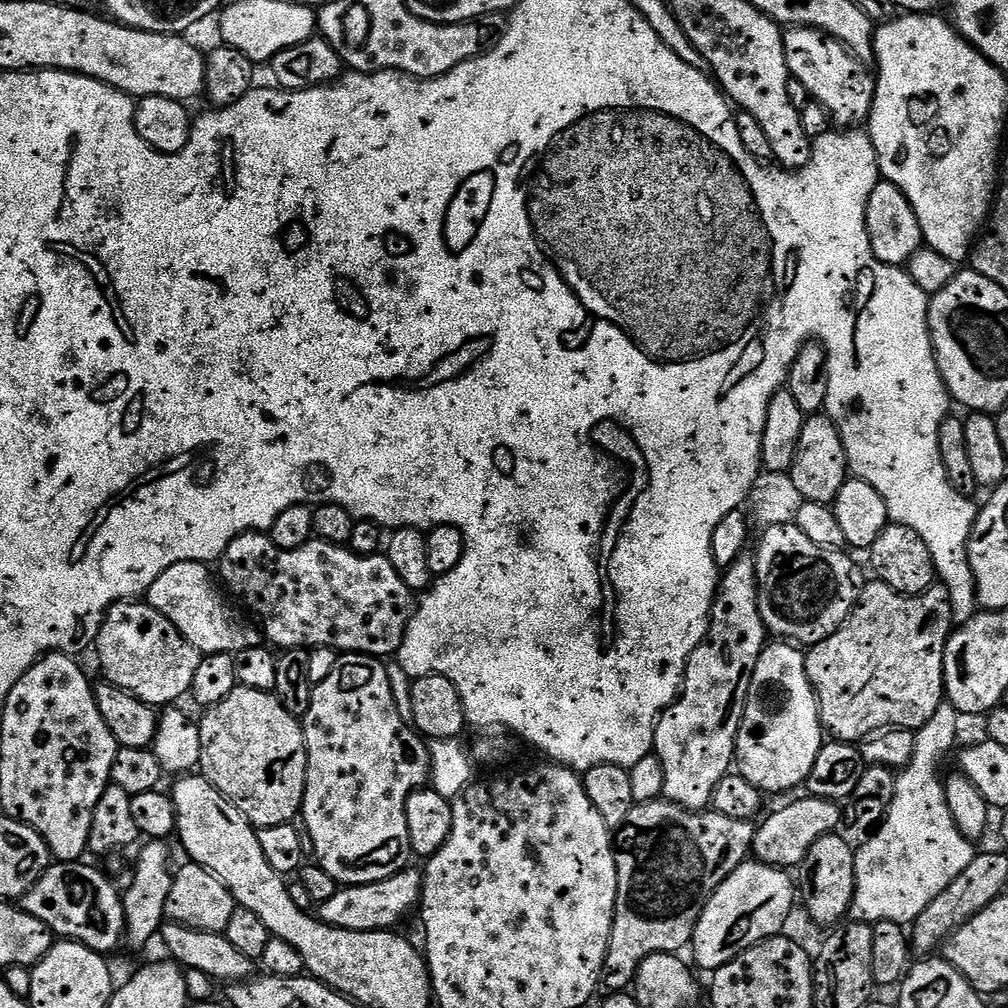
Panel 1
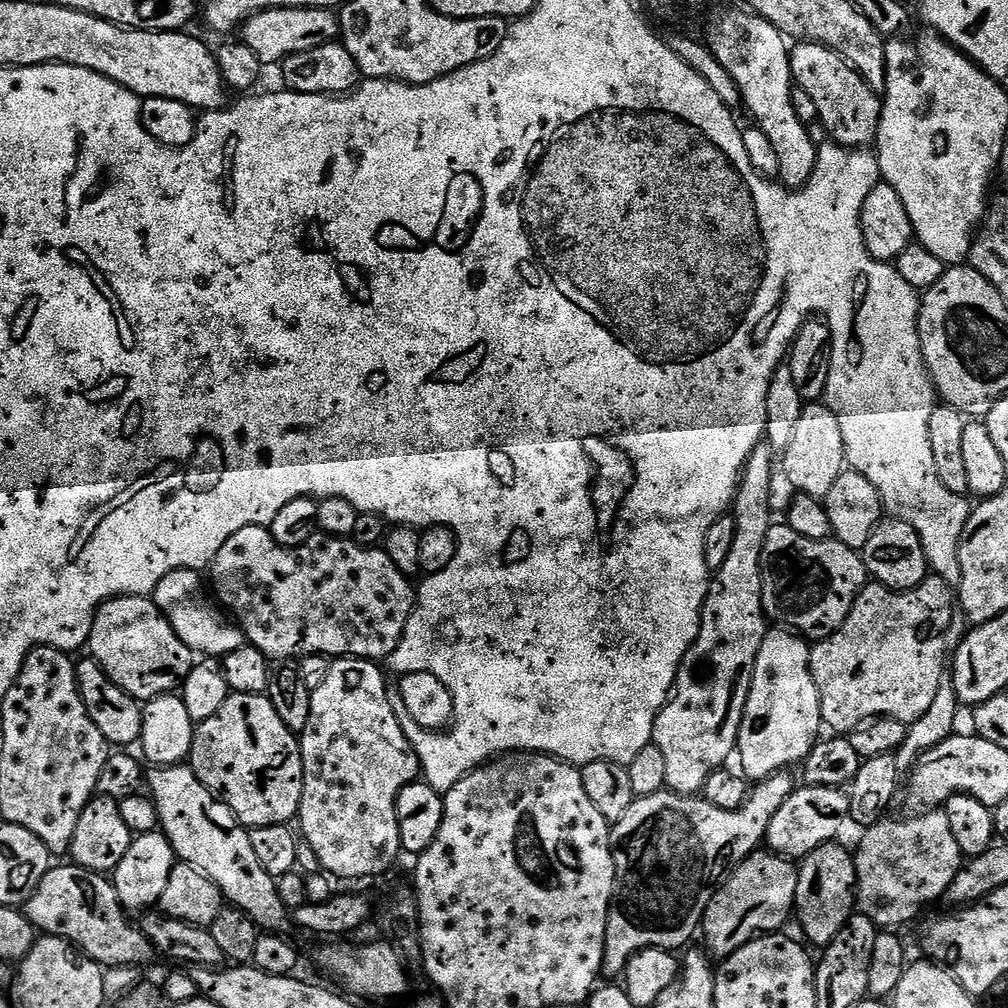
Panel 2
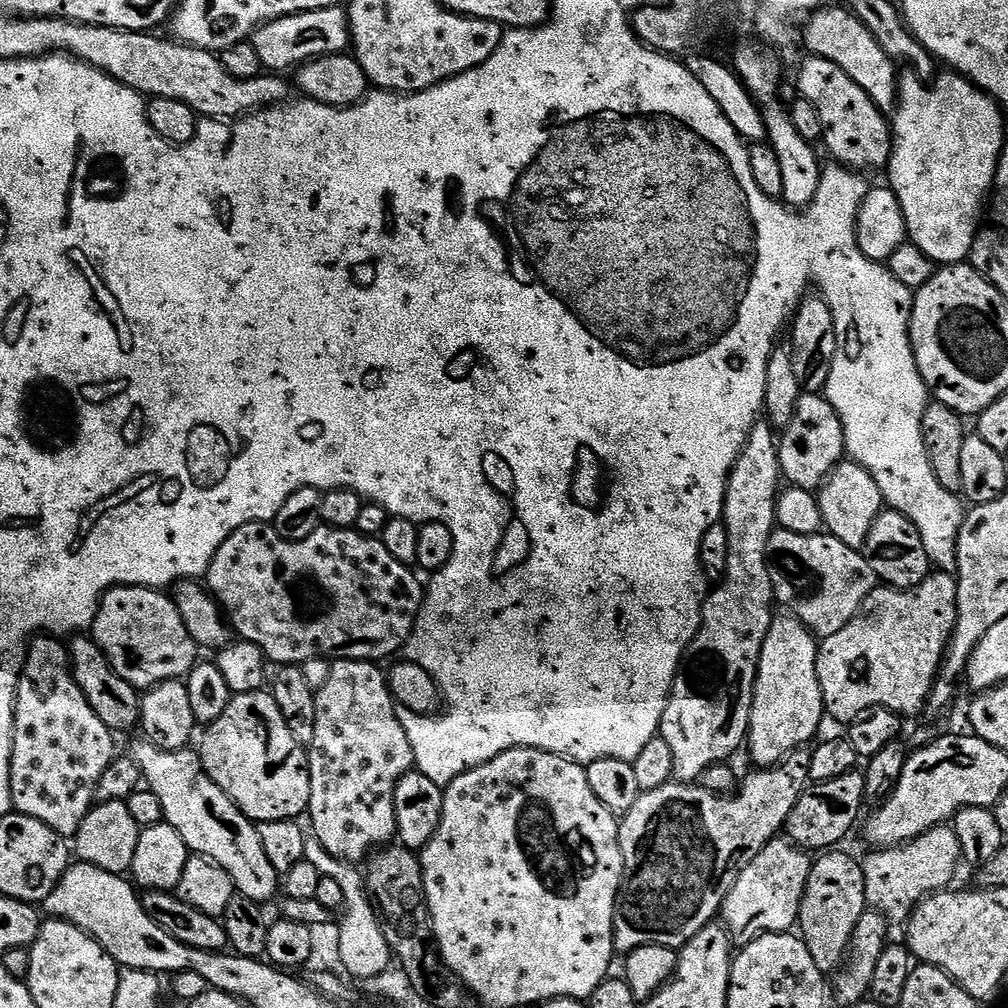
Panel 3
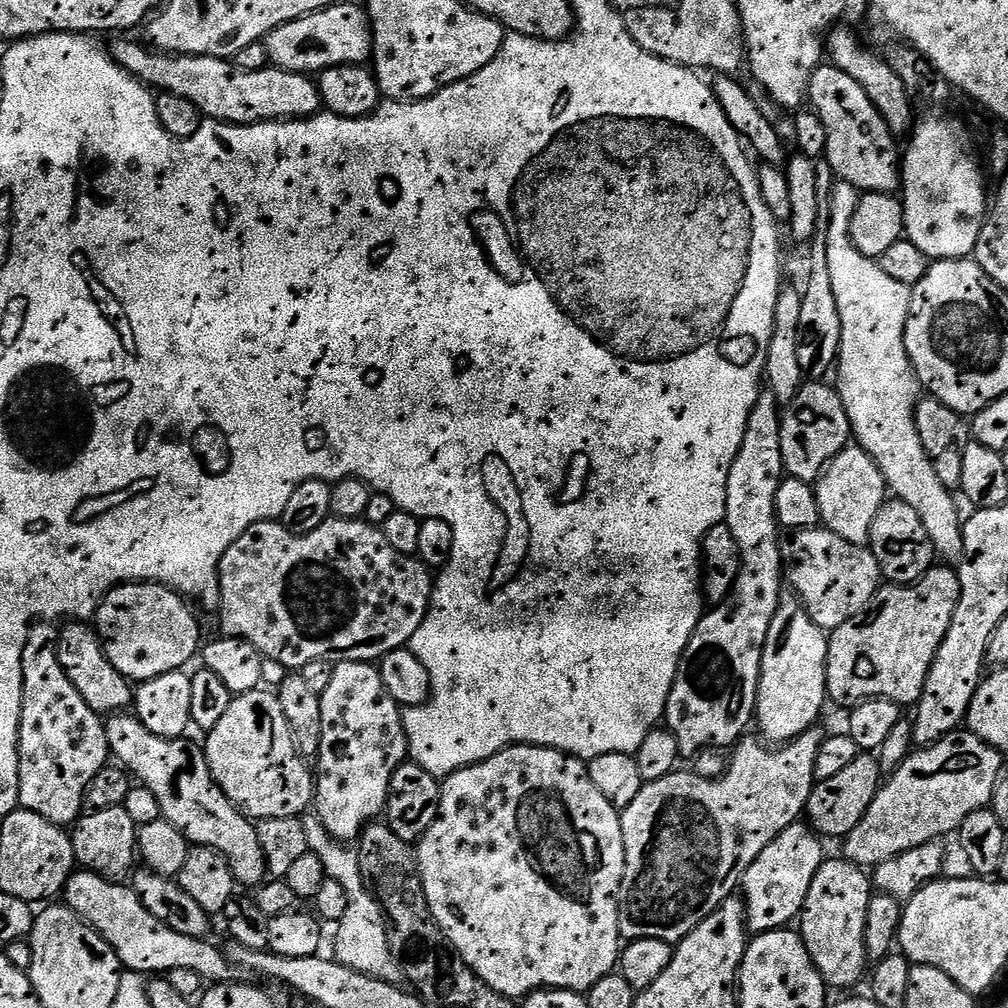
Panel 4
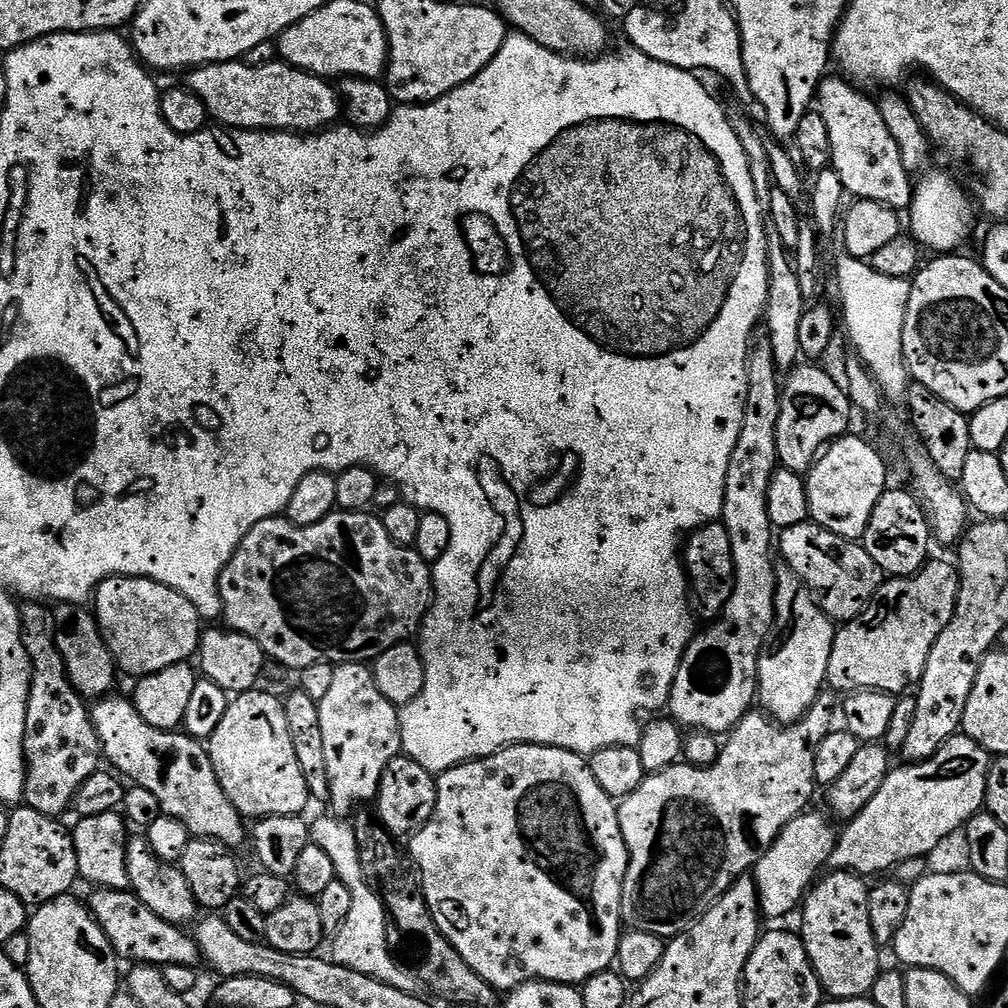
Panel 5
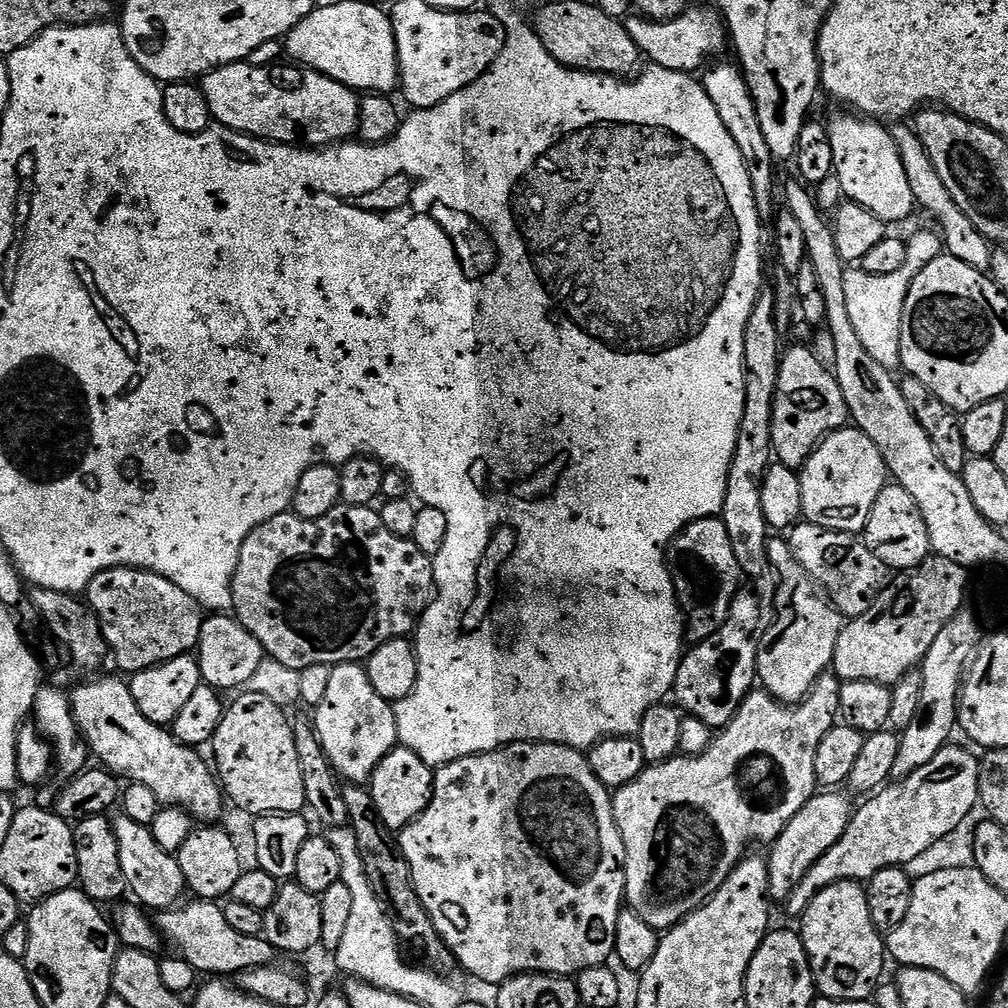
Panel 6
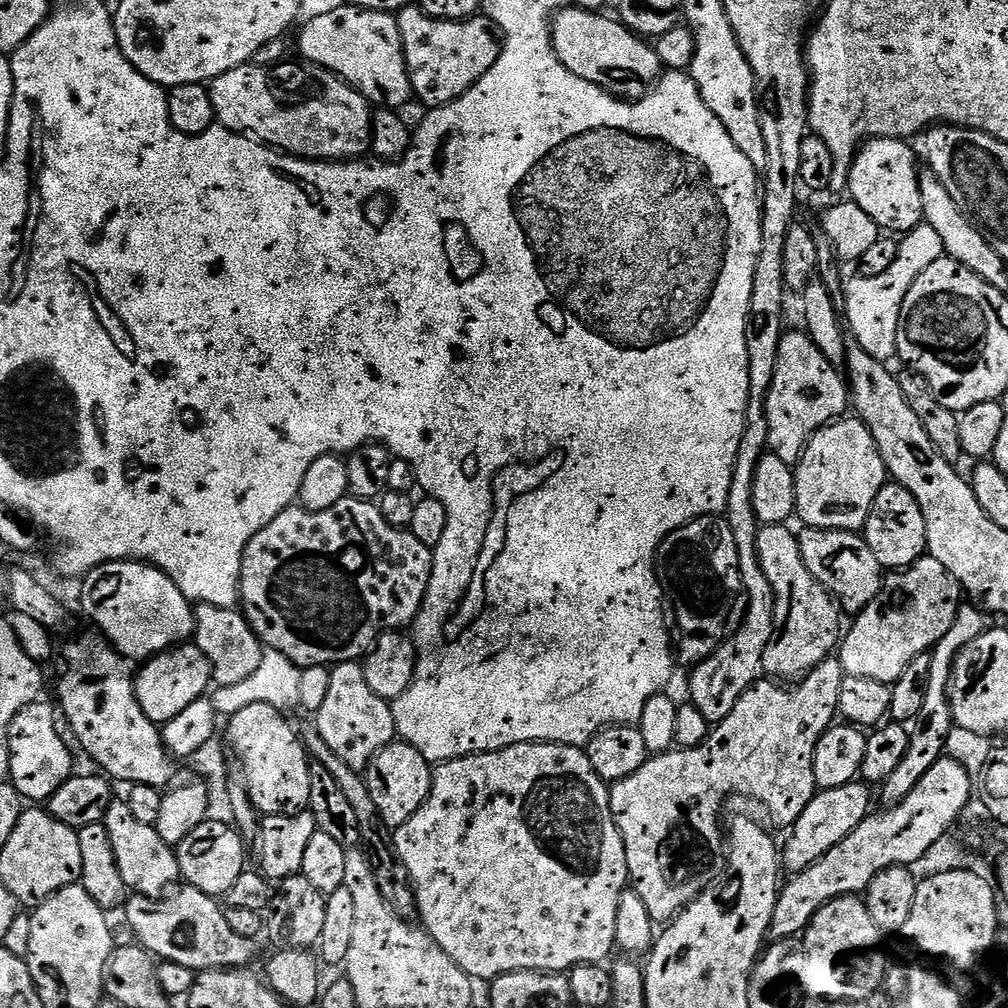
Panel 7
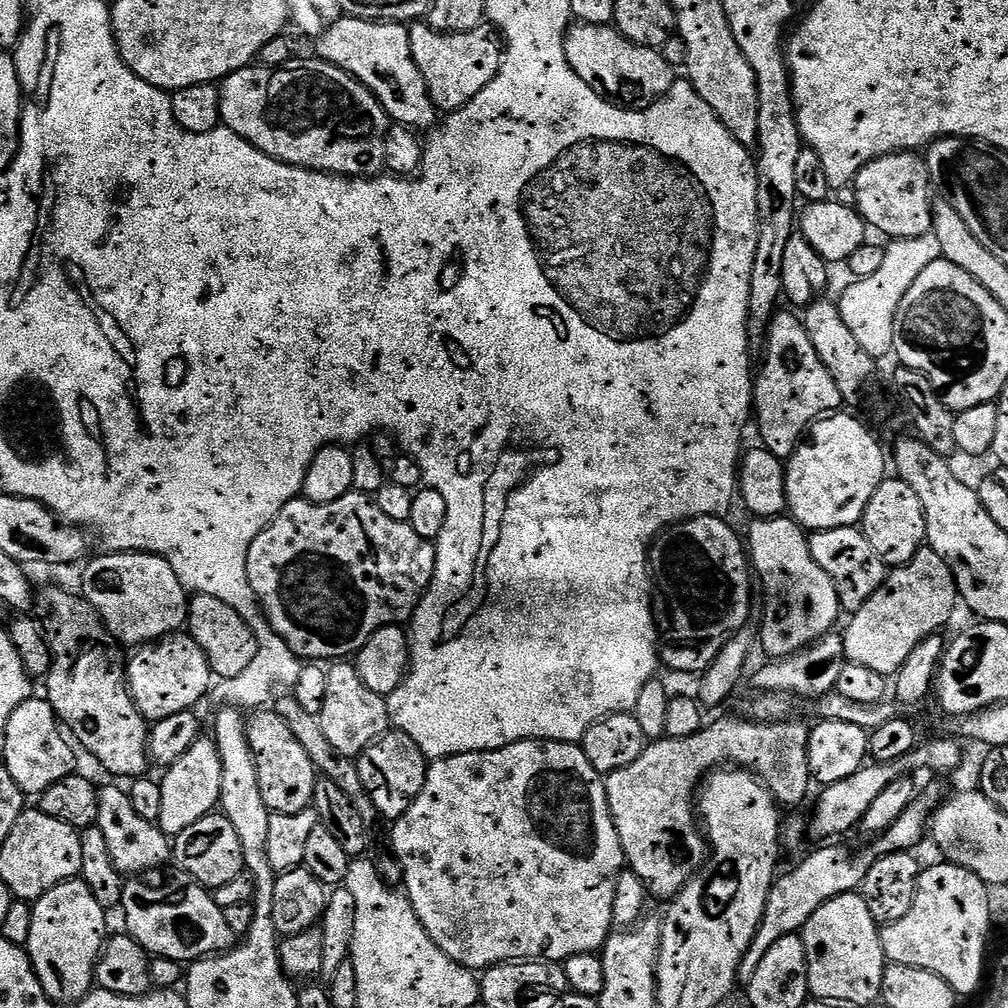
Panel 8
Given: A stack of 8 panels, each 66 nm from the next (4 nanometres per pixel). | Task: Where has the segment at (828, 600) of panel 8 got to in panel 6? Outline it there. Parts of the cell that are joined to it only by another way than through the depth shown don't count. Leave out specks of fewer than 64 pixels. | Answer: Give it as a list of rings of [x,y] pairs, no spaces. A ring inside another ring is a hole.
[[[769,539],[768,562],[774,576],[776,572],[776,580],[780,585],[774,588],[772,625],[768,627],[768,633],[758,650],[756,675],[763,691],[774,699],[784,704],[798,704],[816,685],[816,679],[831,669],[842,617],[794,559],[787,539]]]

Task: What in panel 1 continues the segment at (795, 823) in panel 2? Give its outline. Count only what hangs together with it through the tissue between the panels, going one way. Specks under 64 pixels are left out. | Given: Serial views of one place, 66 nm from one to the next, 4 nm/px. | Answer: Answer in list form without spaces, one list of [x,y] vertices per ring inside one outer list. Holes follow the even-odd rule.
[[[805,795],[803,799],[770,813],[768,817],[765,815],[759,821],[751,855],[761,864],[769,864],[785,870],[792,870],[795,864],[796,867],[803,865],[810,846],[814,846],[818,838],[831,836],[841,827],[842,808],[837,801],[819,800],[818,797],[809,795]]]

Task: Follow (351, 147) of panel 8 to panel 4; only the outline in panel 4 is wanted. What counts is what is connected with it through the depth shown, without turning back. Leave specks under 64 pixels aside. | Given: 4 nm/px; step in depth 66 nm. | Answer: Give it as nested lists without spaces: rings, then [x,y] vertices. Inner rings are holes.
[[[116,38],[110,47],[110,55],[118,66],[122,66],[131,76],[141,80],[153,90],[178,94],[181,98],[194,102],[201,117],[219,120],[222,124],[261,124],[267,120],[303,120],[321,111],[320,92],[311,75],[302,72],[287,72],[271,66],[262,70],[247,72],[237,68],[231,59],[219,56],[177,56],[167,52],[153,50],[147,43],[139,44],[136,40]]]

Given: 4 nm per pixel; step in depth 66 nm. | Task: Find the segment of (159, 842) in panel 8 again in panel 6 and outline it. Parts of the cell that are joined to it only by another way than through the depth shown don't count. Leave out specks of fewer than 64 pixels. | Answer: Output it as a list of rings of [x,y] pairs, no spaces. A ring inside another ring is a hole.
[[[120,814],[112,820],[114,838],[118,840],[118,854],[122,858],[122,874],[126,874],[128,892],[145,909],[167,910],[175,908],[185,899],[186,885],[182,866],[173,853],[162,850],[158,846],[158,838],[154,838],[151,827],[142,822],[134,822],[134,818]]]

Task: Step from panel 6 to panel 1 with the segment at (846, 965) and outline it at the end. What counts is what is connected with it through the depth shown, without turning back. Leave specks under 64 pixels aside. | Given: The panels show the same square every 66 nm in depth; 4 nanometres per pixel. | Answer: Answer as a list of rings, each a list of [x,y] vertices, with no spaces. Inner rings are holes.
[[[833,834],[831,836],[823,836],[822,838],[818,838],[818,842],[814,842],[814,846],[810,846],[810,850],[806,854],[806,858],[804,859],[802,865],[802,871],[804,871],[804,888],[802,884],[802,904],[804,900],[804,908],[806,911],[808,911],[809,918],[816,924],[832,924],[828,926],[839,925],[841,921],[843,921],[845,917],[849,915],[852,907],[854,886],[856,885],[856,879],[854,878],[856,854],[853,845],[848,845],[843,838],[845,839],[845,837],[840,834]]]

